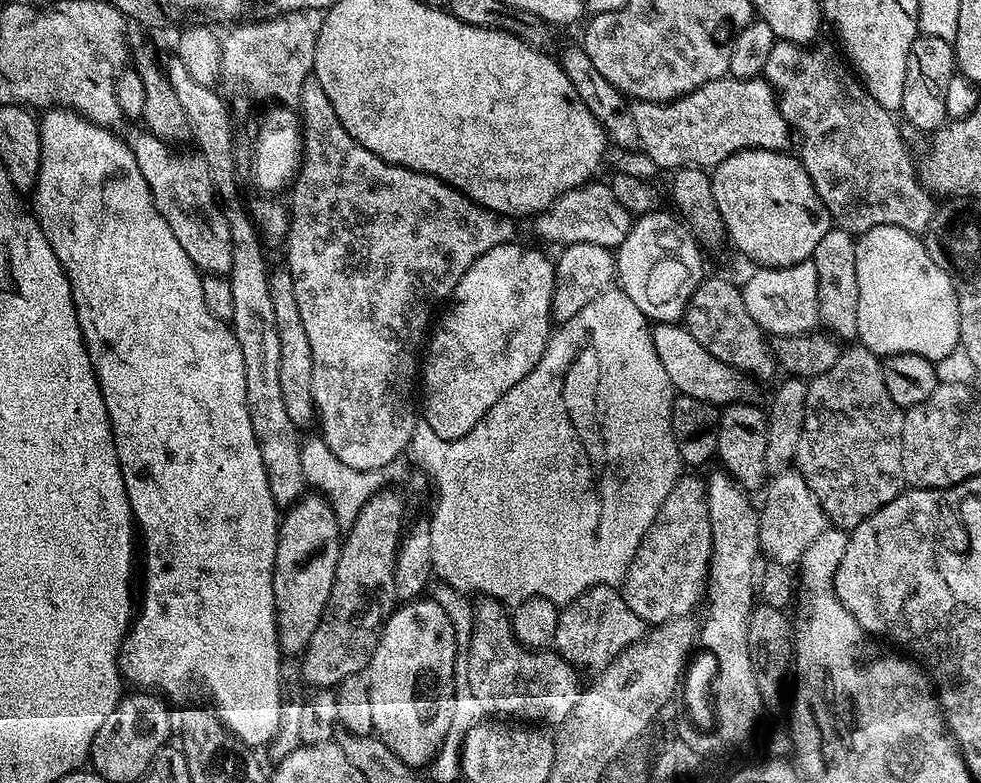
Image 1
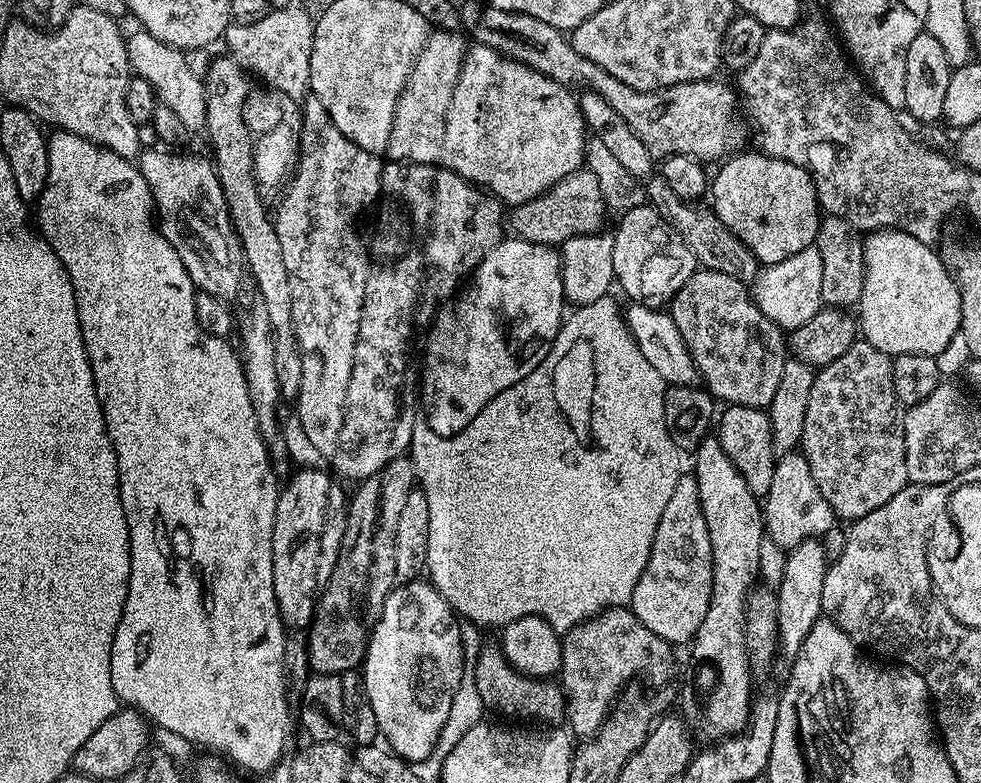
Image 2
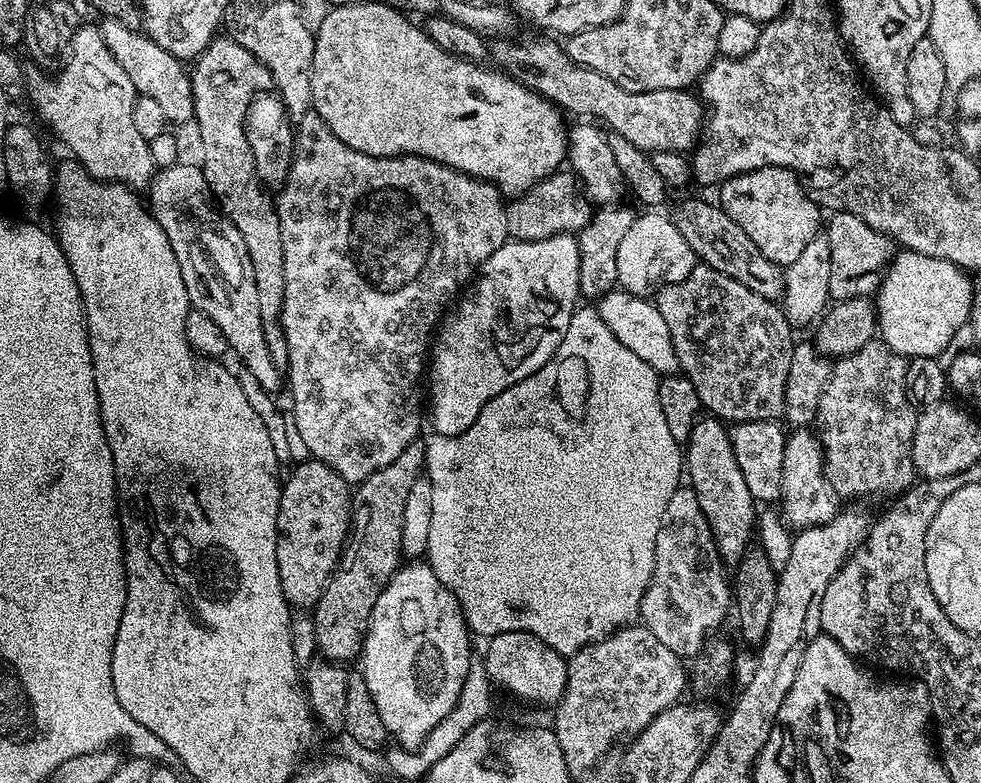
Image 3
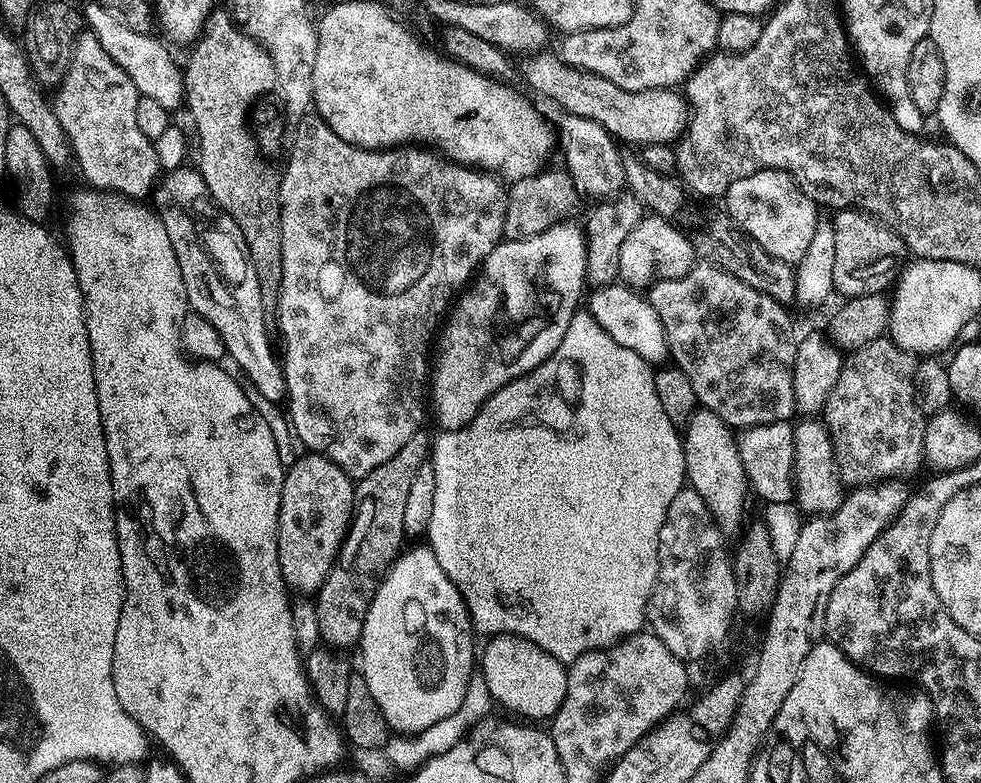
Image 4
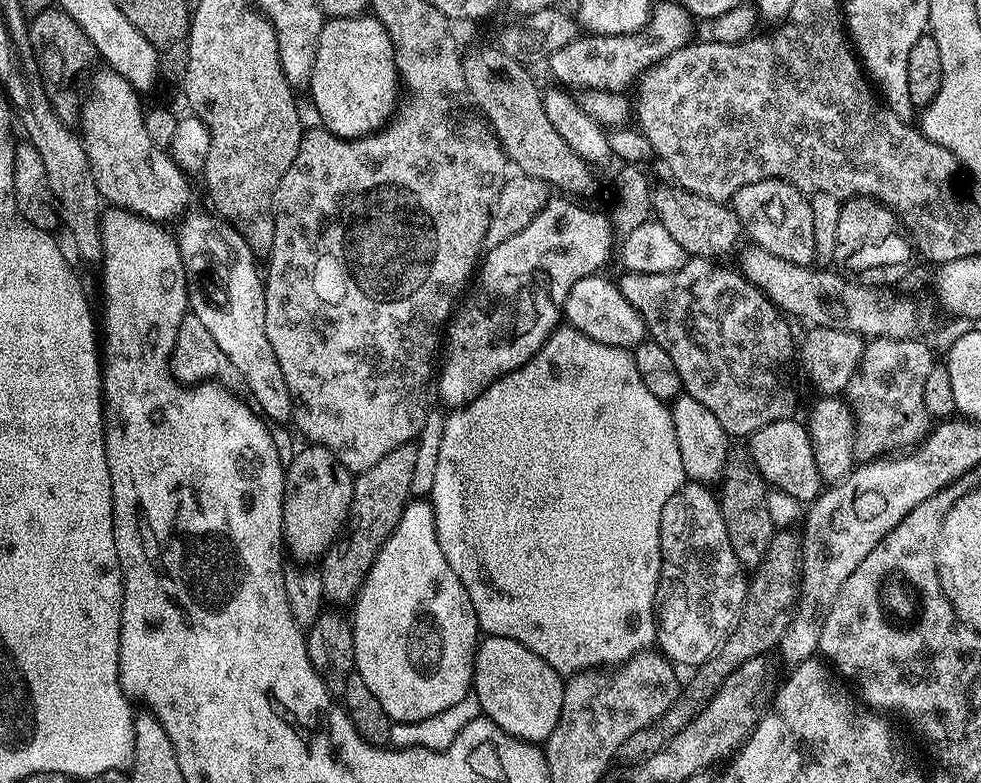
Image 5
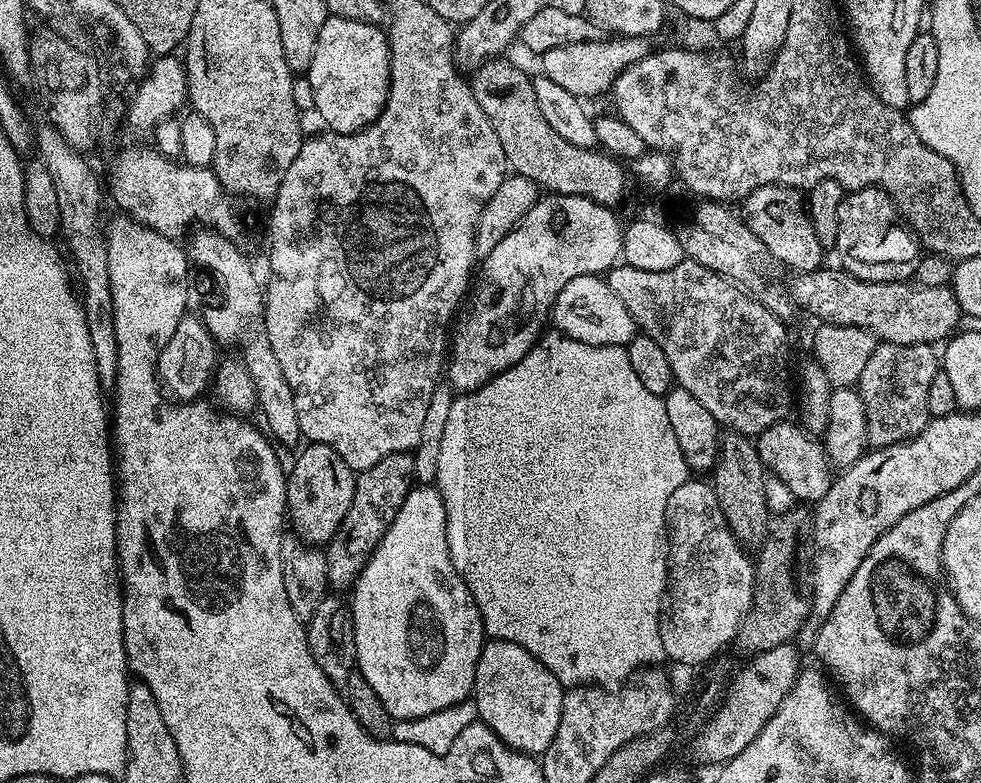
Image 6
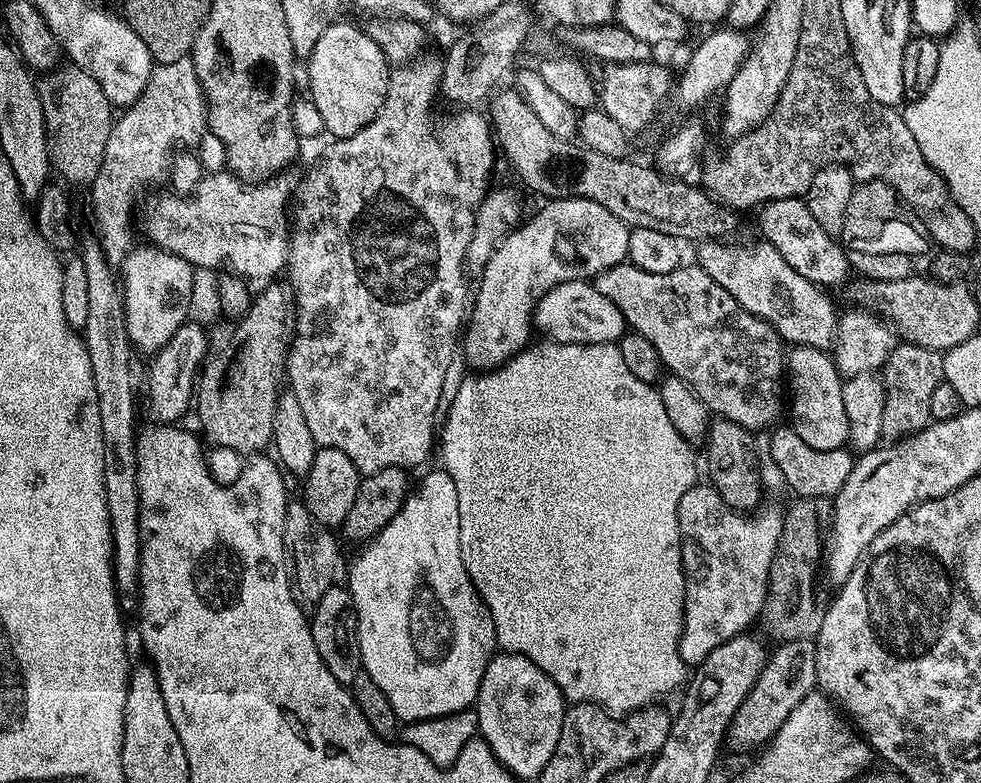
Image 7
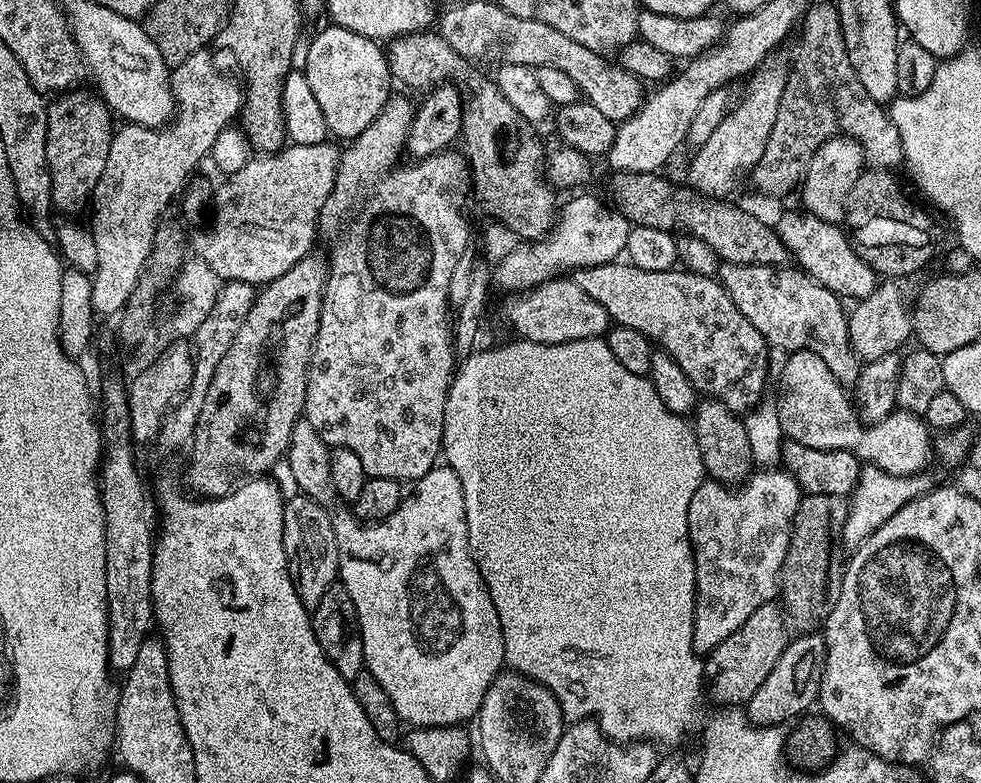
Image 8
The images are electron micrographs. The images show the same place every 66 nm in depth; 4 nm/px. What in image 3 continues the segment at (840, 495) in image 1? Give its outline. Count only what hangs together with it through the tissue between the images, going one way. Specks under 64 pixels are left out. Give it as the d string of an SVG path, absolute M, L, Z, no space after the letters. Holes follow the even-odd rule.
M873 342L862 346L862 350L858 350L849 356L841 356L835 361L832 376L828 379L820 401L816 407L815 427L818 429L820 444L824 448L824 472L828 475L828 481L833 490L836 491L837 497L848 499L848 502L856 502L859 496L888 496L895 497L901 492L907 492L917 479L918 473L912 466L912 447L914 446L914 430L916 429L916 418L918 415L917 405L913 404L912 399L908 397L906 390L906 370L908 369L908 360L903 356L899 356L894 350L890 350L883 342Z

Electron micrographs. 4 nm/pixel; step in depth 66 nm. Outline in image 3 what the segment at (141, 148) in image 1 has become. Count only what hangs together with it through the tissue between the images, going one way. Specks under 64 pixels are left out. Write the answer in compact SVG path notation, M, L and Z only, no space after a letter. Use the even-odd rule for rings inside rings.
M177 162L161 168L153 175L151 192L150 211L162 226L170 242L170 250L174 250L174 258L178 258L189 305L195 311L214 318L229 349L240 355L241 362L248 367L249 374L256 379L262 391L278 391L282 388L282 372L274 366L266 346L258 286L254 286L254 266L250 266L246 242L242 242L242 234L238 234L236 227L213 203L214 197L208 189L203 167L199 163Z

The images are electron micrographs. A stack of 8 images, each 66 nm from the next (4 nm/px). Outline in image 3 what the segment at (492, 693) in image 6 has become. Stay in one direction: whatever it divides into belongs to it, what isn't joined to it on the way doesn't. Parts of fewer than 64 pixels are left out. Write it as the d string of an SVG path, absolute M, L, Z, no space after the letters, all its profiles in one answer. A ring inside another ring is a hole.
M503 632L488 640L484 669L488 671L488 679L495 687L497 684L498 687L505 688L510 695L517 696L520 700L552 706L564 692L568 677L568 660L559 656L534 634Z

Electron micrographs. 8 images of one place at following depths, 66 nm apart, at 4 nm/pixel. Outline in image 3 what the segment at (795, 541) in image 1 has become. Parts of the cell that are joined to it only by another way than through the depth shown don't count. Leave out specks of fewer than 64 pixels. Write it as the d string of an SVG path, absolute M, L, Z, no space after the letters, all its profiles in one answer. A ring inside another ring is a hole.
M800 426L787 433L784 469L782 470L782 490L780 500L782 516L789 529L799 530L830 522L838 511L838 497L830 486L828 475L824 472L824 448L819 435L811 427Z

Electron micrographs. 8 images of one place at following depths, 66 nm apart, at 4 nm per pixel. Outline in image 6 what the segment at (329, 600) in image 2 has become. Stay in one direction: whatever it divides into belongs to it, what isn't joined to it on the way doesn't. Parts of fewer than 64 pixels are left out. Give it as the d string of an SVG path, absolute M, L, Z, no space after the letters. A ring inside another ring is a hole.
M399 452L387 455L377 466L359 473L356 478L354 498L350 510L336 535L326 548L328 558L328 582L333 589L351 589L356 579L367 566L369 558L380 544L386 530L393 524L398 510L404 505L405 498L411 492L415 481L415 460L413 453Z

